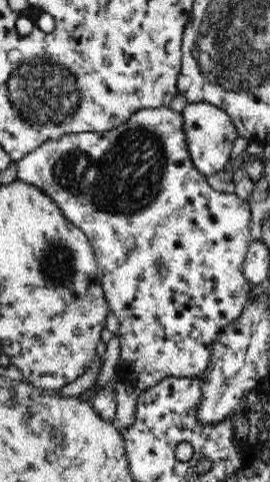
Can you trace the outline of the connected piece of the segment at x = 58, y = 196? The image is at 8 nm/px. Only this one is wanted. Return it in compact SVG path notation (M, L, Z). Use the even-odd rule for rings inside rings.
M142 109L134 113L132 119L120 127L105 132L71 133L57 140L45 141L39 148L27 153L17 161L17 180L34 185L41 189L52 203L60 208L62 215L79 227L90 240L98 257L98 269L102 269L102 285L110 311L118 318L120 329L118 339L121 352L117 367L118 379L132 383L138 392L154 387L165 377L199 377L209 368L211 347L218 342L224 328L230 327L238 318L242 317L249 301L251 283L242 274L242 261L246 257L251 236L251 209L248 200L238 197L236 192L220 193L214 191L207 183L207 177L199 173L190 160L186 148L186 136L182 130L182 115L172 109Z

